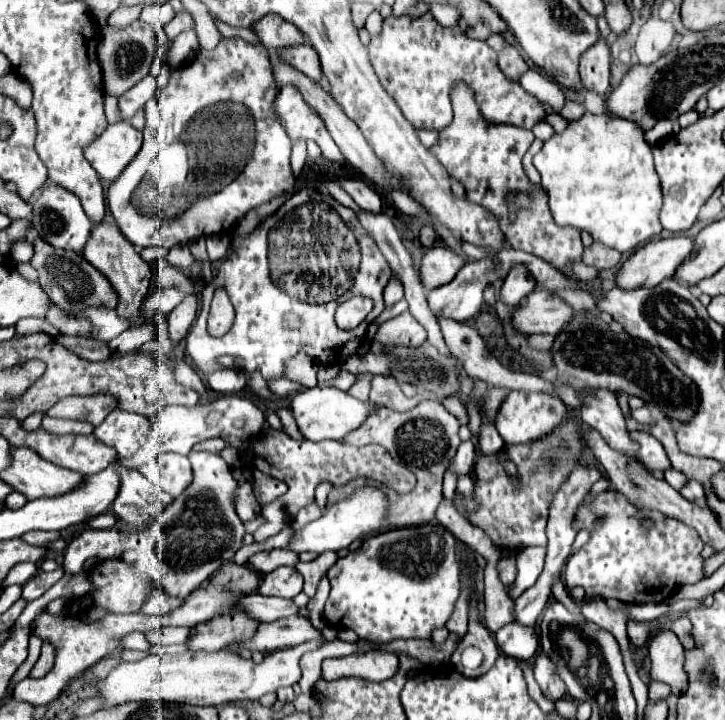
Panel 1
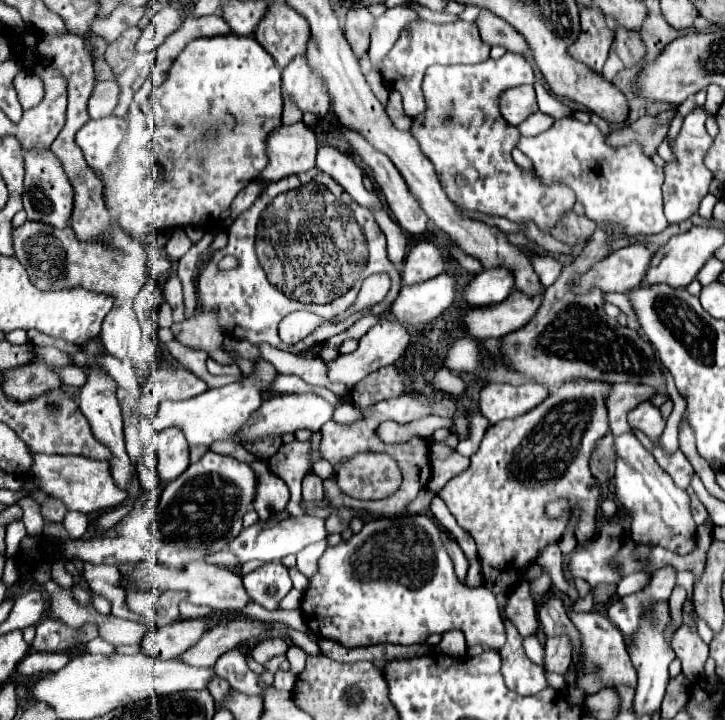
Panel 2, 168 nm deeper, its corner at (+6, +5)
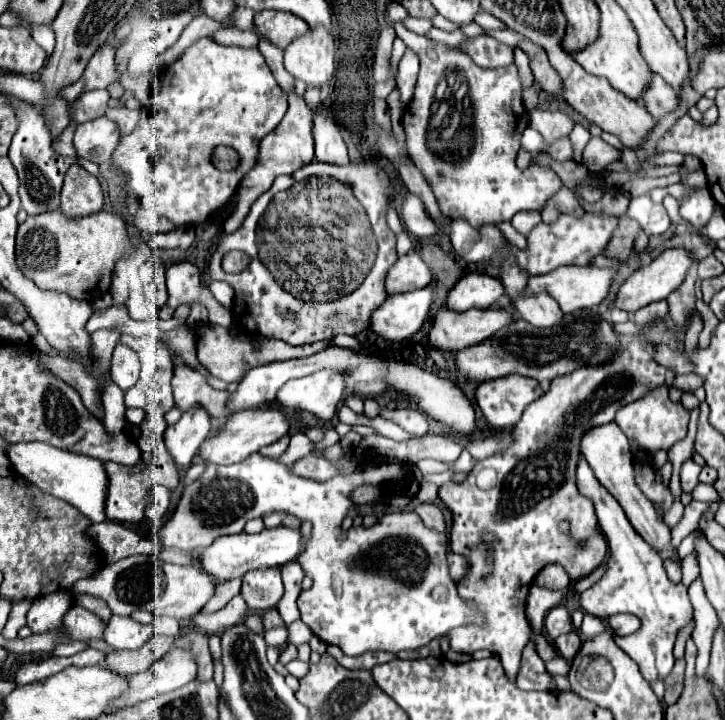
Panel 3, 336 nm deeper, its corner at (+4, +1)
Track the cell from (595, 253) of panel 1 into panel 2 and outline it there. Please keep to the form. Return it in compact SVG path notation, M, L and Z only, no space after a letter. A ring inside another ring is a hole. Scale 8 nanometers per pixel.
M570 212L566 218L562 218L562 224L554 228L552 236L572 248L580 248L586 242L590 242L594 230L596 230L596 222Z

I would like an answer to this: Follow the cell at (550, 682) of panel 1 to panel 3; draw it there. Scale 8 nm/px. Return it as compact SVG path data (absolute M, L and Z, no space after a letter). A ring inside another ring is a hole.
M570 632L570 634L558 636L558 638L554 640L554 644L556 644L556 650L560 652L560 656L562 656L562 658L566 658L568 662L572 662L574 654L580 650L582 640L580 640L580 636L578 636L576 632Z

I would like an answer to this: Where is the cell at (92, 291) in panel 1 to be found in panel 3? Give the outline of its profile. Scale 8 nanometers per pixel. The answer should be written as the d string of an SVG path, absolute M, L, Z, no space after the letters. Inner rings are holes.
M60 210L28 216L16 236L16 264L24 276L44 290L60 290L88 302L104 296L110 288L110 272L126 252L130 252L130 242L124 218L104 210L76 220L68 220Z

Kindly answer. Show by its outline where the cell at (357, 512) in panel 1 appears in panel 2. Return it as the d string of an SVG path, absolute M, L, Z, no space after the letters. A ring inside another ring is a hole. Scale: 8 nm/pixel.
M298 516L298 518L286 518L280 522L266 522L266 524L254 524L250 528L244 528L230 544L230 552L238 556L240 562L248 560L262 560L262 562L276 562L282 560L288 554L298 554L302 548L306 548L312 542L320 542L328 536L324 518L316 516Z

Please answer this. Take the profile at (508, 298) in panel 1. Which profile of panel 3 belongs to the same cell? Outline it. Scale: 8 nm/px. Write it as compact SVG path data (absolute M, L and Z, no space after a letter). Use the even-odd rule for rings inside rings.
M466 274L462 276L446 298L446 308L464 312L470 308L490 308L504 296L504 286L498 278L488 274Z

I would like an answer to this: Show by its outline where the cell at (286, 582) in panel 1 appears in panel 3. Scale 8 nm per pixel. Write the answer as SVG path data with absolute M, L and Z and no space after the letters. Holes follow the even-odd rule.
M258 568L242 576L242 598L252 612L262 612L280 602L284 594L280 568Z

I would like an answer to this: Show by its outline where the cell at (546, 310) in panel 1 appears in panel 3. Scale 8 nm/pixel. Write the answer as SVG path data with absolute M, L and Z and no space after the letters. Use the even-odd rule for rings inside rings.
M504 308L488 310L438 310L428 332L428 346L440 352L454 354L462 348L478 344L480 340L492 336L500 328L508 326L512 314Z

